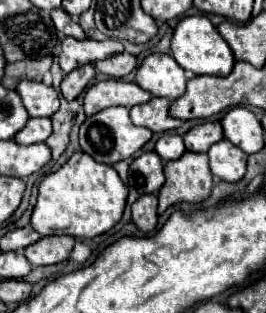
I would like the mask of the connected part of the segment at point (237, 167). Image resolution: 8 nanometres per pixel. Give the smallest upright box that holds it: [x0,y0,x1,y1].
[208,139,248,183]

